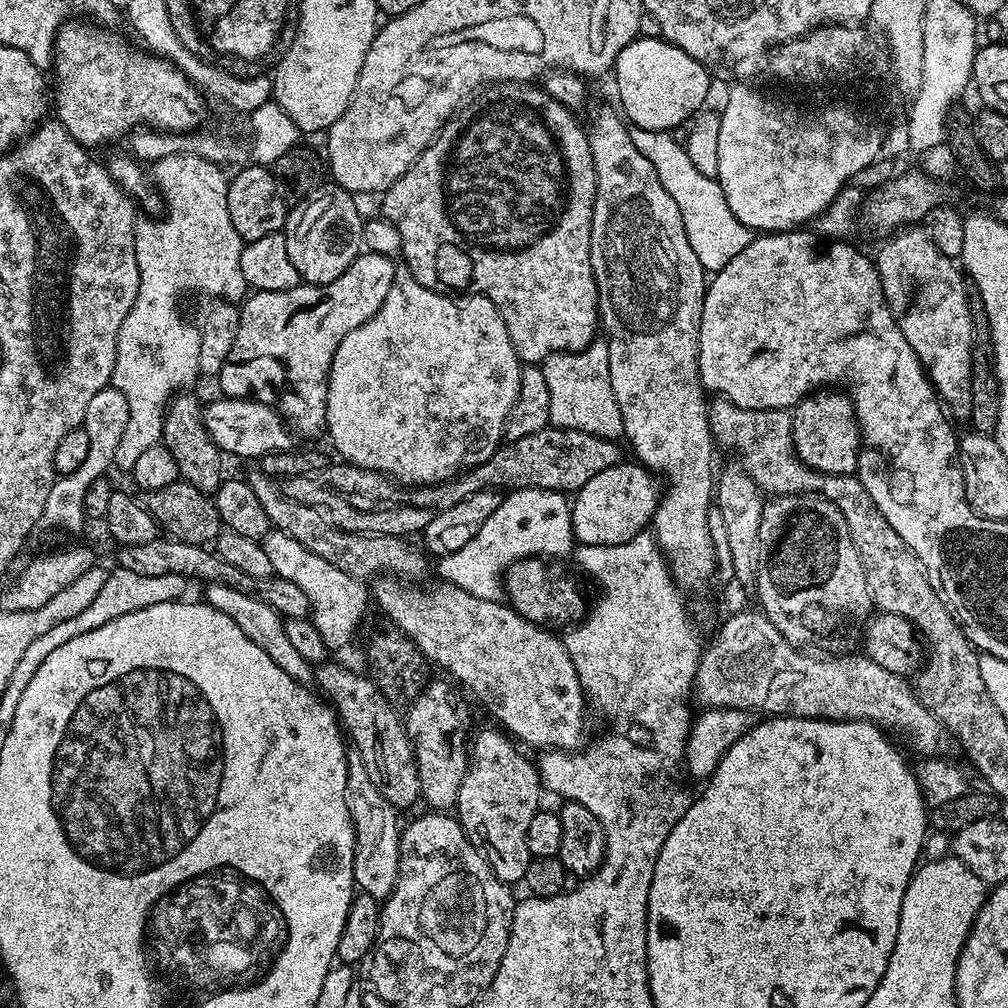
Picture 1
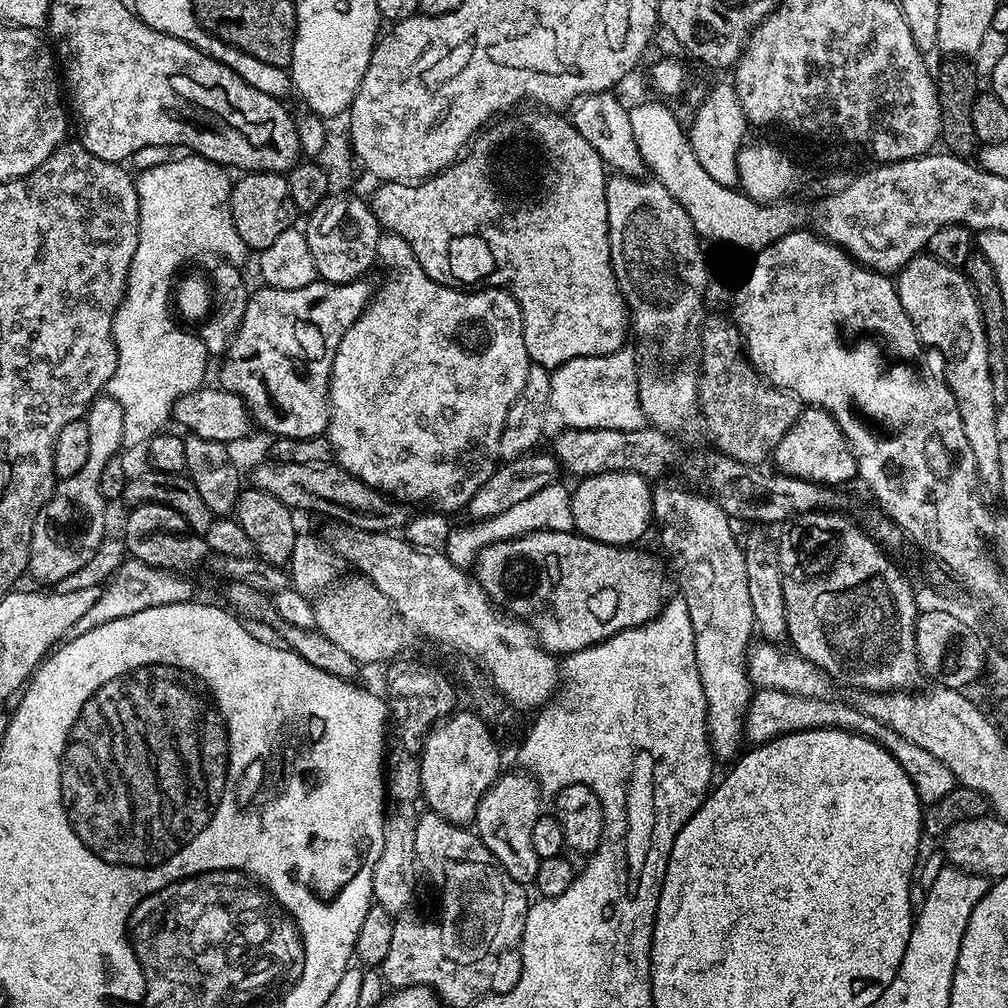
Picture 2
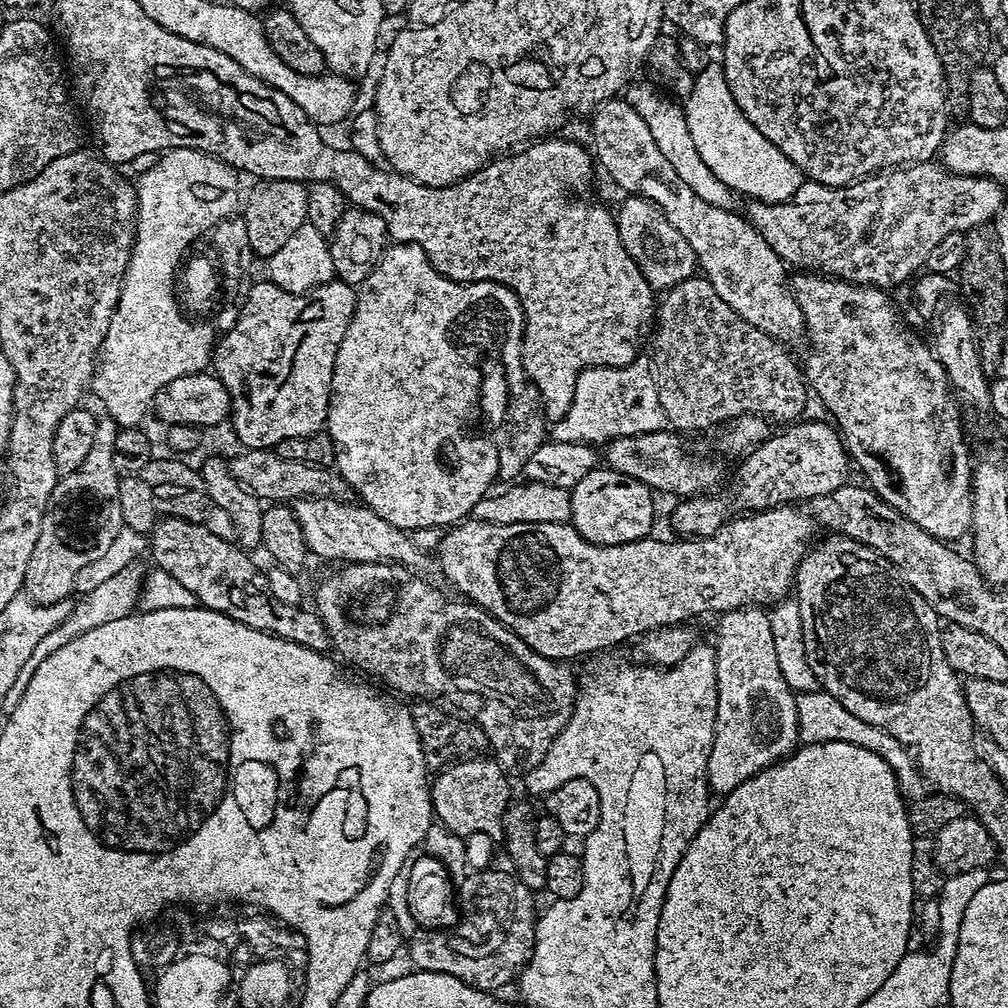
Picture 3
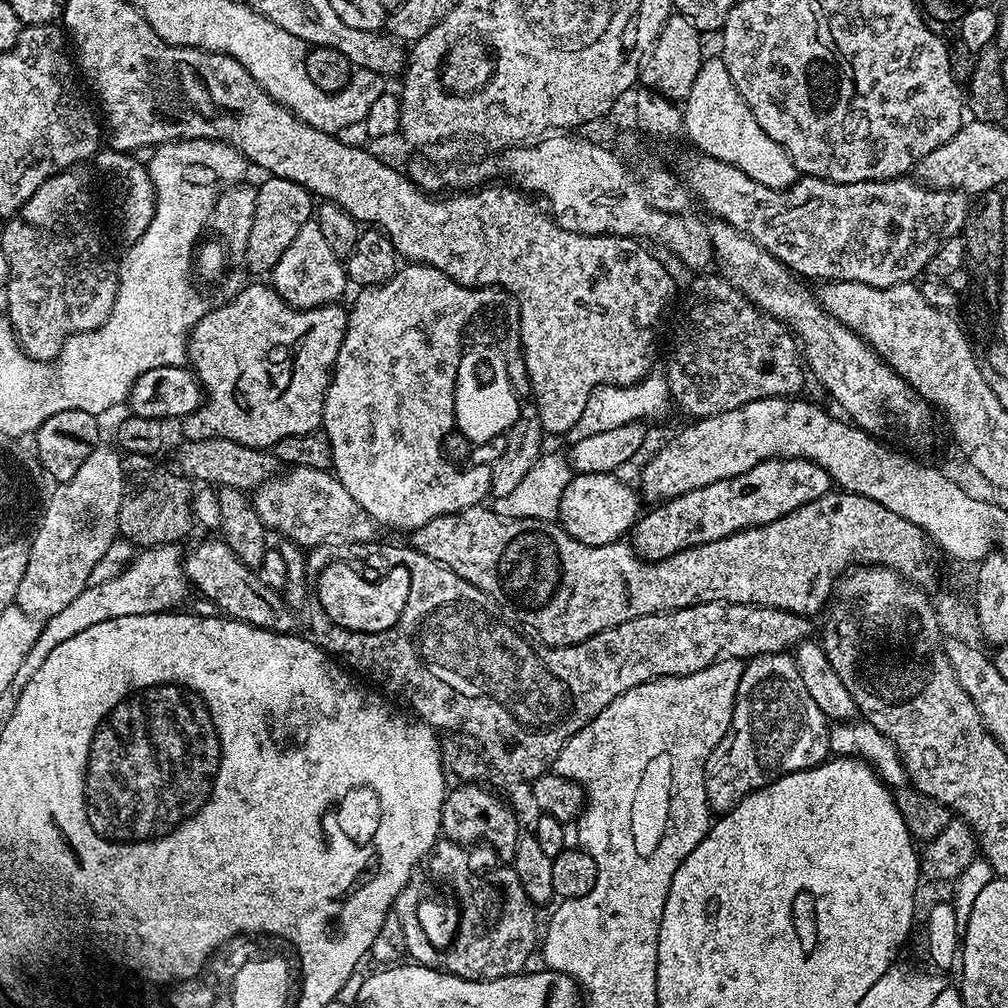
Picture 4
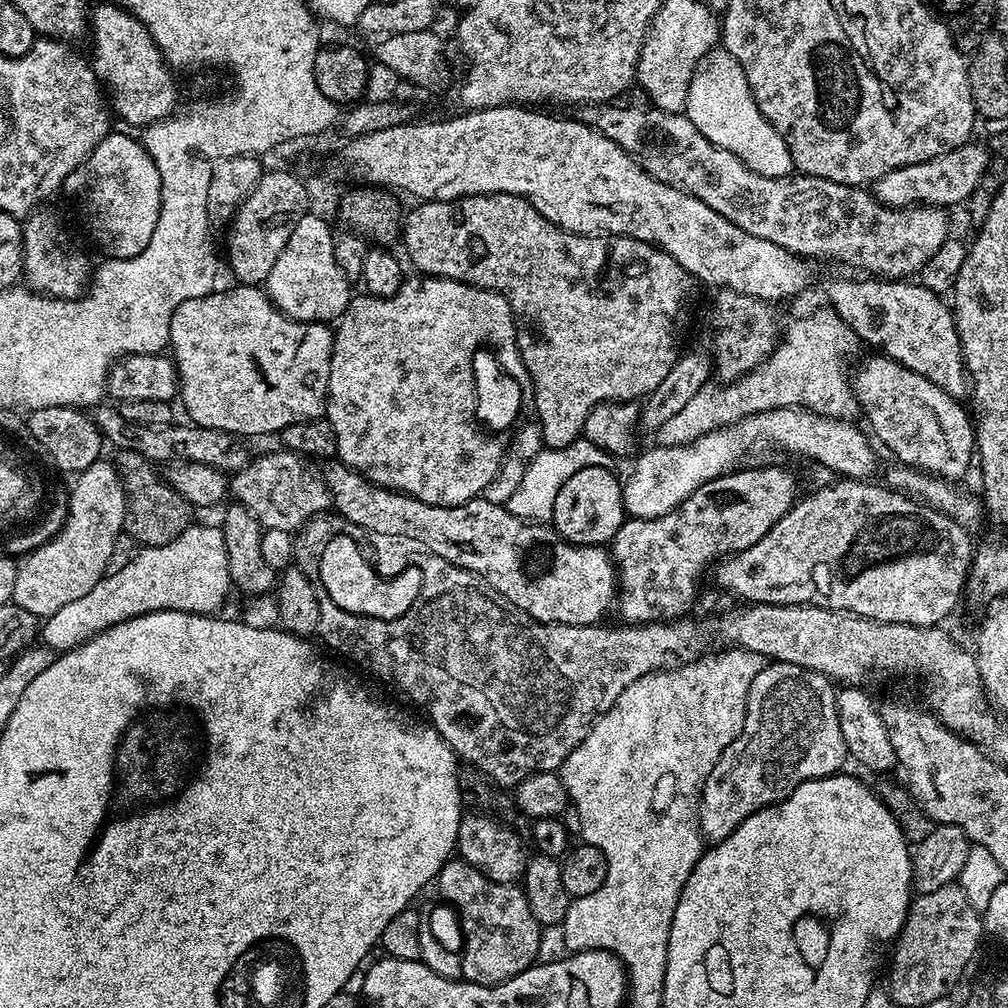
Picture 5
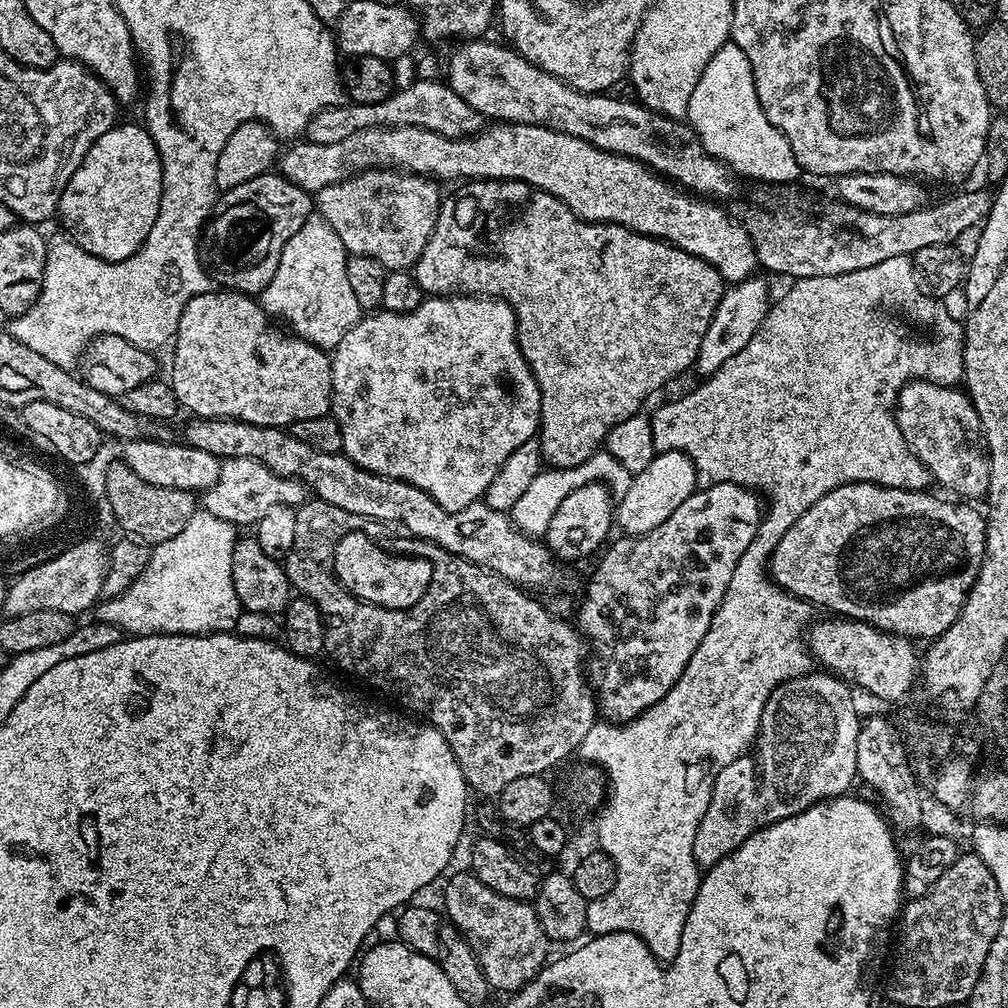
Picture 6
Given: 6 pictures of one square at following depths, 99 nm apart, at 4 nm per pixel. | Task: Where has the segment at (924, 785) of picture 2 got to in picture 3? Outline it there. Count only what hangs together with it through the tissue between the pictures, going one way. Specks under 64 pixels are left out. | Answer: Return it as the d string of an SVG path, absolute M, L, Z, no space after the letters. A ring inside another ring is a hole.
M823 690L799 693L796 697L796 709L800 723L800 740L804 744L850 742L850 746L862 746L862 750L870 750L878 754L884 759L886 766L890 766L905 801L911 802L929 795L930 785L920 772L920 767L916 765L915 755L905 748L902 742L898 742L894 734L878 726L870 726L870 722L862 722L862 718L850 714L850 710L846 710L846 706L838 702L838 698L834 698Z

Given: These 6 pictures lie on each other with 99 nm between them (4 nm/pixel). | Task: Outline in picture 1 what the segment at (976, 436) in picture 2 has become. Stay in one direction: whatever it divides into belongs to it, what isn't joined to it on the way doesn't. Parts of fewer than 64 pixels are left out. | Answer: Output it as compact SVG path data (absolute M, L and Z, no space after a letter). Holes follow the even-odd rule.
M905 227L889 235L881 244L884 245L881 246L880 253L875 253L874 263L880 275L886 302L902 334L906 334L906 342L910 342L910 346L926 365L932 386L946 405L947 411L957 421L967 421L972 410L972 315L968 305L970 292L969 289L964 289L965 277L954 263L953 257L942 255L934 246L934 242L930 242L923 227Z

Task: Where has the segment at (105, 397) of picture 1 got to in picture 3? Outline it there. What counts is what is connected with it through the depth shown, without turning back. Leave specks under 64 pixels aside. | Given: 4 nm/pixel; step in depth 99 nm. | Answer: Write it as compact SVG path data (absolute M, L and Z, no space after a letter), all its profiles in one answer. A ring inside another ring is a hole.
M100 418L94 430L94 446L90 446L90 454L86 454L82 466L68 476L60 476L54 490L46 502L46 510L42 518L42 530L38 534L38 542L34 542L34 554L30 554L30 566L26 566L26 578L22 589L23 595L29 596L36 604L53 604L73 595L78 578L78 570L86 566L86 562L94 562L94 558L102 558L102 554L114 542L124 519L120 509L121 477L114 470L114 438L118 425L111 418Z

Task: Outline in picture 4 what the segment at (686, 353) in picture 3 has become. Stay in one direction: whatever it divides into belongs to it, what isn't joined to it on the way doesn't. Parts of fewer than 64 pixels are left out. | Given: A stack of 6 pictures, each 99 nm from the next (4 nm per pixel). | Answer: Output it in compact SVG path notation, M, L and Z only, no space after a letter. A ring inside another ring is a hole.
M700 274L696 281L692 284L692 293L688 296L688 309L684 312L684 321L680 324L680 333L676 336L676 345L672 348L672 357L668 360L668 369L666 375L668 378L668 394L673 405L676 404L684 412L689 412L689 417L703 418L706 416L717 416L726 410L734 410L738 406L742 406L746 402L754 402L762 398L770 398L771 396L787 396L795 397L796 392L804 384L804 372L802 367L802 352L798 347L797 337L793 336L792 332L781 320L775 320L771 314L757 308L752 301L748 300L743 294L737 291L736 287L728 283L723 275L704 276L708 274Z

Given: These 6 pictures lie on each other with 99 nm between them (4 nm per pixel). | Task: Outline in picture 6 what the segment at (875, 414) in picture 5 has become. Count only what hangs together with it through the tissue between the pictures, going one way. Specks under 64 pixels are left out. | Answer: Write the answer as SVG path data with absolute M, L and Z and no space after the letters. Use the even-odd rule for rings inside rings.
M911 380L896 395L894 411L912 453L928 467L928 473L937 485L945 484L960 498L987 497L988 458L980 431L980 419L967 391L929 380Z

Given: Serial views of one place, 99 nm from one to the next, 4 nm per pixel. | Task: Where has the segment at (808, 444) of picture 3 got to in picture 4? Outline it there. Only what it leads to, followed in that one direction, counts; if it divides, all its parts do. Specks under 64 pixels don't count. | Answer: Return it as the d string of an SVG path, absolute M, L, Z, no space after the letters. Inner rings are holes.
M791 458L763 460L758 466L746 470L746 474L710 482L710 486L657 503L653 512L645 511L636 521L636 527L630 533L630 544L643 559L665 560L687 548L774 522L795 508L822 498L833 488L826 470L814 462Z

